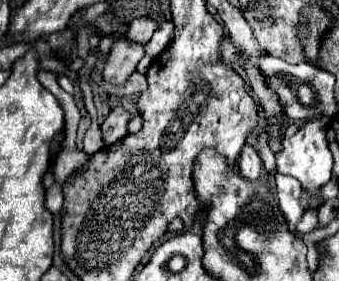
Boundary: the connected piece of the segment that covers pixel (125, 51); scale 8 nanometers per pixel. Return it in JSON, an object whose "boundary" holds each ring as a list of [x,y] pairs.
{"boundary":[[[122,38],[114,40],[106,66],[104,66],[104,72],[102,72],[102,78],[106,82],[118,84],[118,86],[124,84],[130,78],[130,74],[136,70],[142,56],[144,56],[144,46],[128,44]]]}

